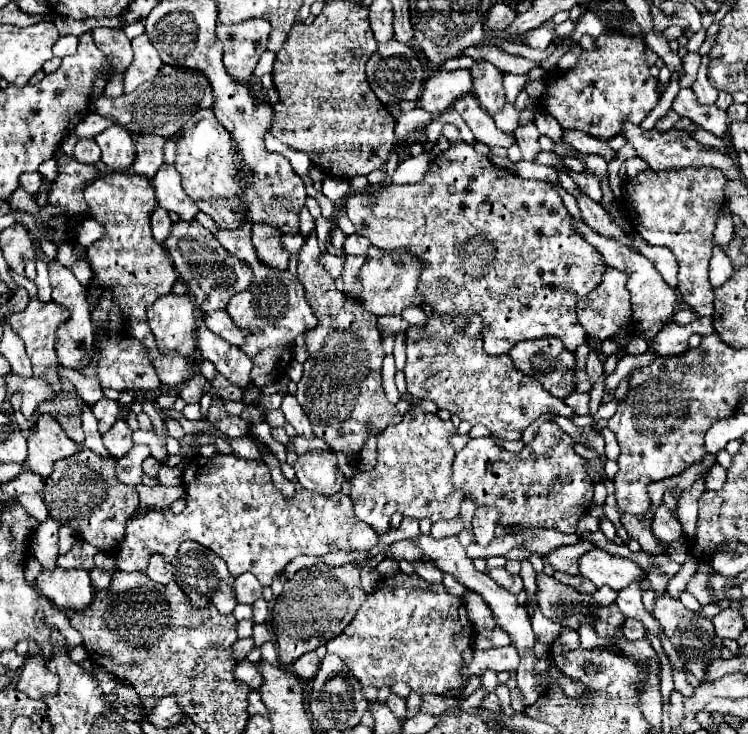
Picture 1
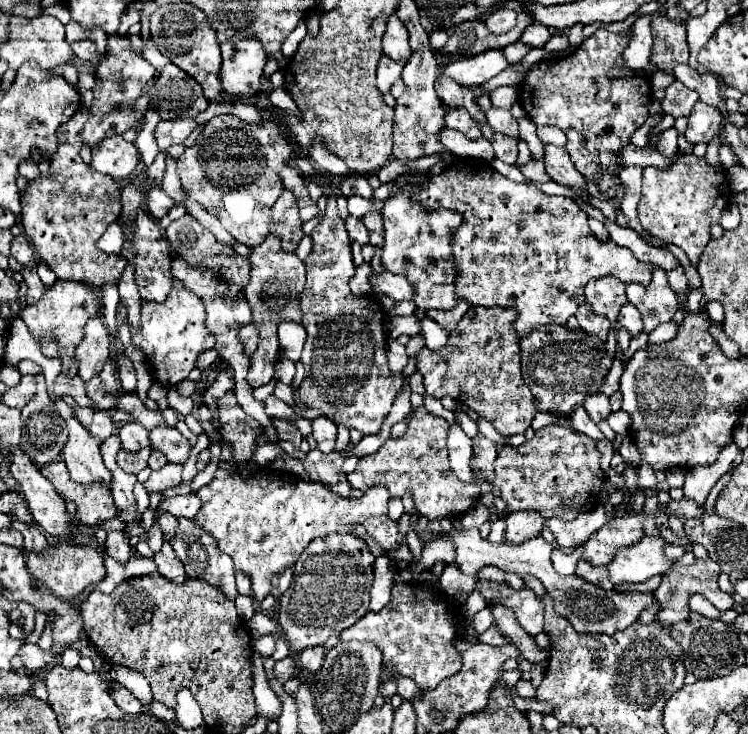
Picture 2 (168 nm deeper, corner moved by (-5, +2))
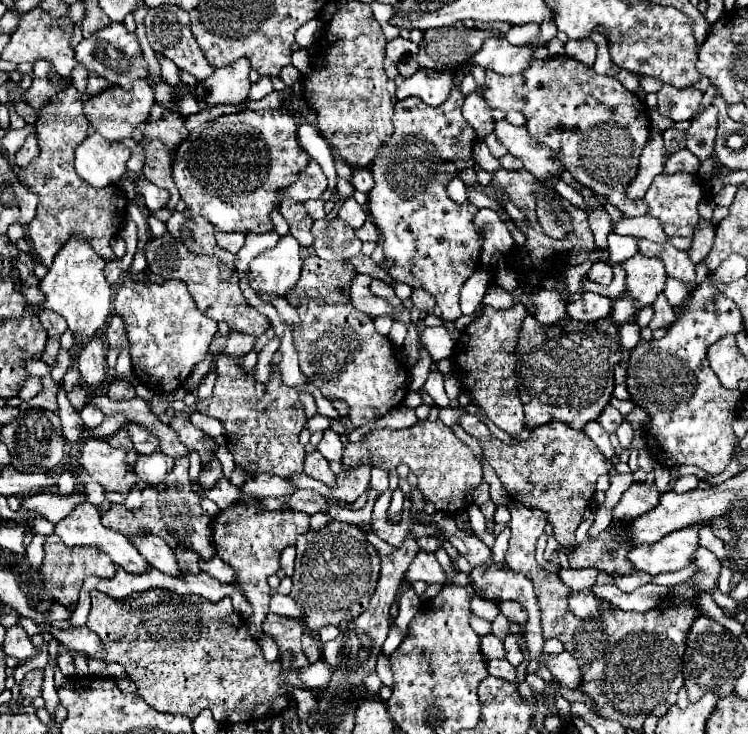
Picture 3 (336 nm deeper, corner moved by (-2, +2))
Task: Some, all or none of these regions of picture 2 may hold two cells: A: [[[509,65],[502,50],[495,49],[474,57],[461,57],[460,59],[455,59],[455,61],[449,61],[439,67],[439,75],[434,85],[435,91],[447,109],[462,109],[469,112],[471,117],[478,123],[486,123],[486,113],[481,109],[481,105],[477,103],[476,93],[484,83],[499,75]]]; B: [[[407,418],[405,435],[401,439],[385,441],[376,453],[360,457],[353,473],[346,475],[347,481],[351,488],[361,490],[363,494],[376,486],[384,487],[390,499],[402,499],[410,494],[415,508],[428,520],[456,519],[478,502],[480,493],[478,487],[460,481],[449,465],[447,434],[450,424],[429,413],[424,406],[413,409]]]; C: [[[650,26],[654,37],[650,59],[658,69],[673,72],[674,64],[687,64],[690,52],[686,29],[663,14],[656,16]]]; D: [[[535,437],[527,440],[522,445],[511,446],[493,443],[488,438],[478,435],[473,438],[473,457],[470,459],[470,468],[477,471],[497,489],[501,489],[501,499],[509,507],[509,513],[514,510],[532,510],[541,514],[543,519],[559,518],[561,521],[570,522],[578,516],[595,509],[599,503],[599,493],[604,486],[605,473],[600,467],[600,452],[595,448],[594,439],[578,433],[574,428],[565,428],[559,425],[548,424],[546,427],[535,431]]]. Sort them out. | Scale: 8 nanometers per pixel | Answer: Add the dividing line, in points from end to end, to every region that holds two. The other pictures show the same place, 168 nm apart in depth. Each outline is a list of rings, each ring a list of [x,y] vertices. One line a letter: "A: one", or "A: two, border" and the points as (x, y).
A: two, border (439, 75), (449, 76), (463, 86), (478, 89)
B: one
C: one
D: one

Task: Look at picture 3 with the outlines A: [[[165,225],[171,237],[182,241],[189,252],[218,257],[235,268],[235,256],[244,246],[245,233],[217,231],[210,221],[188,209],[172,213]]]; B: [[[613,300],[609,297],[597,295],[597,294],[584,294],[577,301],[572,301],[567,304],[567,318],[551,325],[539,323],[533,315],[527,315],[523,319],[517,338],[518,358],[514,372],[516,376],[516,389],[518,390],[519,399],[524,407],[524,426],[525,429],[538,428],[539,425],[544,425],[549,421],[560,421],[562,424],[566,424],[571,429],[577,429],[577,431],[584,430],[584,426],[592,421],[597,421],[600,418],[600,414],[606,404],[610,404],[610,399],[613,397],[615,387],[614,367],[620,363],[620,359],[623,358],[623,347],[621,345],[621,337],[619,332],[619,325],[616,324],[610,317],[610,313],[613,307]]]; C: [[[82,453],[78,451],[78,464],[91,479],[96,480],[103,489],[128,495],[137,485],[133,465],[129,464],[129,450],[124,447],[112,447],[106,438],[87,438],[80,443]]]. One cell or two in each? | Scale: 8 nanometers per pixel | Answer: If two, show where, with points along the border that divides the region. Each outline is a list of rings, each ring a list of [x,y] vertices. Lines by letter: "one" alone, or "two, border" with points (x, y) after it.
A: two, border (217, 231), (214, 234), (217, 244), (235, 255)
B: two, border (609, 316), (593, 321), (576, 320), (568, 317)
C: one

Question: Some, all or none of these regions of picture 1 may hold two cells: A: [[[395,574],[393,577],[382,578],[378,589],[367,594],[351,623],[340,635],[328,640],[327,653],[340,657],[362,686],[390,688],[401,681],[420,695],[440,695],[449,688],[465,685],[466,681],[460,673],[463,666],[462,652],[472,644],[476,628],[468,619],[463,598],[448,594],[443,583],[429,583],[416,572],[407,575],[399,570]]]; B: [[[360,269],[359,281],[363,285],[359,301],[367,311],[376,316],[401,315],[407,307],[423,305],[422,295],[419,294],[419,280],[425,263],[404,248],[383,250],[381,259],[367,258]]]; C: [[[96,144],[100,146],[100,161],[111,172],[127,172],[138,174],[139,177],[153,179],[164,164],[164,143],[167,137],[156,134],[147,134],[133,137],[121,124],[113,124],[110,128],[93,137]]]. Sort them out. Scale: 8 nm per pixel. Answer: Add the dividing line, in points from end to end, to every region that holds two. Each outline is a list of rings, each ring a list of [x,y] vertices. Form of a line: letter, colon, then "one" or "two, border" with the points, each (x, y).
A: one
B: one
C: two, border (135, 137), (135, 159), (129, 168), (130, 170)

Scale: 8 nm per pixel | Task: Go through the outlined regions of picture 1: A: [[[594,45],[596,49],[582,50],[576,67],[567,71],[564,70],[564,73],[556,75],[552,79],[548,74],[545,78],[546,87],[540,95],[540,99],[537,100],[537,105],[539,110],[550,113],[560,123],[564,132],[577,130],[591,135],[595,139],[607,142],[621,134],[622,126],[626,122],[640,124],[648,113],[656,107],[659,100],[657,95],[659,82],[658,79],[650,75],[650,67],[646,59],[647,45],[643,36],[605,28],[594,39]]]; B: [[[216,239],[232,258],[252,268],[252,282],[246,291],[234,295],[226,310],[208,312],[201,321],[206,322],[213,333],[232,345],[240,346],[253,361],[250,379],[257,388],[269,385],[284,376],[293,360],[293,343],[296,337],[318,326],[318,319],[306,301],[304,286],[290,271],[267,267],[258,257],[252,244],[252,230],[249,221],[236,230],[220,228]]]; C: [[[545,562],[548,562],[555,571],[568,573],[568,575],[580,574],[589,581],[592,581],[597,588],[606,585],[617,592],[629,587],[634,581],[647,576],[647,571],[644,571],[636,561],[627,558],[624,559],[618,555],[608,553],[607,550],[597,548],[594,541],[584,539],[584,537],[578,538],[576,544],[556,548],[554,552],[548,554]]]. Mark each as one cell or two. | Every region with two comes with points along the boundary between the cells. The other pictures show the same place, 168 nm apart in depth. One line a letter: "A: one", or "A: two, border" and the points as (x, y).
A: one
B: two, border (226, 310), (229, 316), (245, 333), (245, 337), (239, 345)
C: two, border (596, 548), (592, 548), (578, 561), (579, 573)

